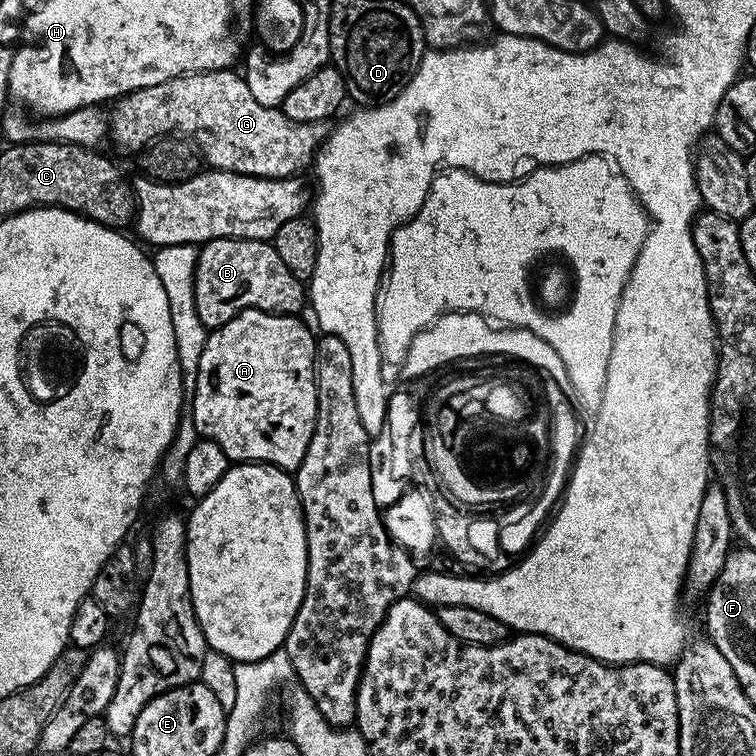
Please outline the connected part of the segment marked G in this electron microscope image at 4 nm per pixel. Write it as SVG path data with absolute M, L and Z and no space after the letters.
M223 68L213 72L195 72L170 82L158 82L158 86L146 86L120 97L111 105L112 116L107 117L110 144L120 152L139 154L152 143L172 133L194 138L203 163L209 169L220 168L224 172L237 172L243 176L257 176L267 180L281 180L287 176L303 173L303 168L313 163L316 153L328 141L328 120L305 120L297 122L286 118L280 108L262 106L254 99L250 86L239 71Z

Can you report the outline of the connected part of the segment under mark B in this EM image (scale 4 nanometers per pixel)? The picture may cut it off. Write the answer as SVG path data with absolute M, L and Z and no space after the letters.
M209 240L196 253L196 273L194 274L194 306L198 310L198 318L202 318L204 327L211 330L221 328L230 318L247 308L257 308L263 312L277 314L300 314L306 308L305 281L294 278L282 258L278 258L278 250L267 240Z

